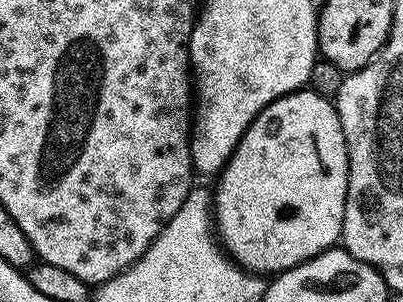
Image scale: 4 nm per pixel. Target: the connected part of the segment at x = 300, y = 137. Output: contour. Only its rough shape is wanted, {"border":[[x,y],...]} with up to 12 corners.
{"border":[[305,87],[250,123],[214,229],[275,275],[341,240],[348,148]]}

